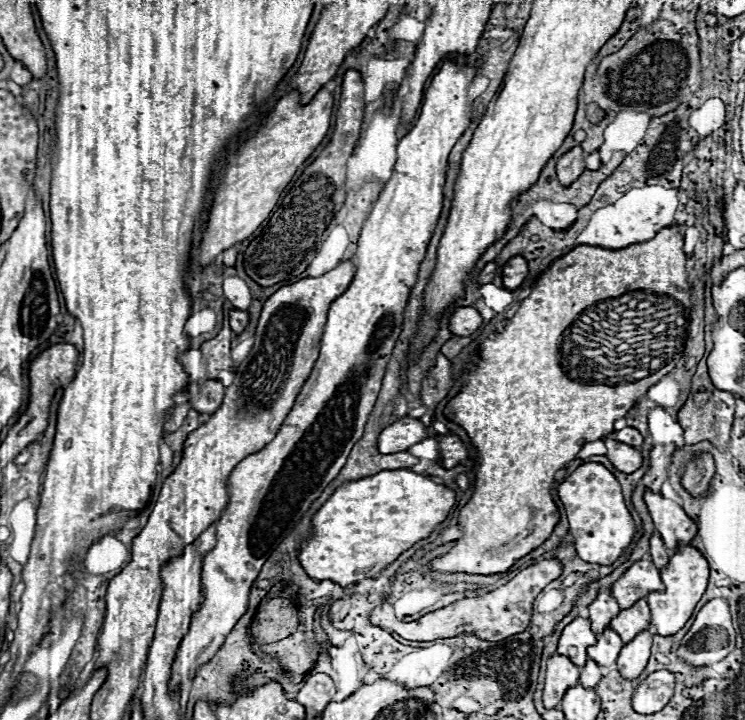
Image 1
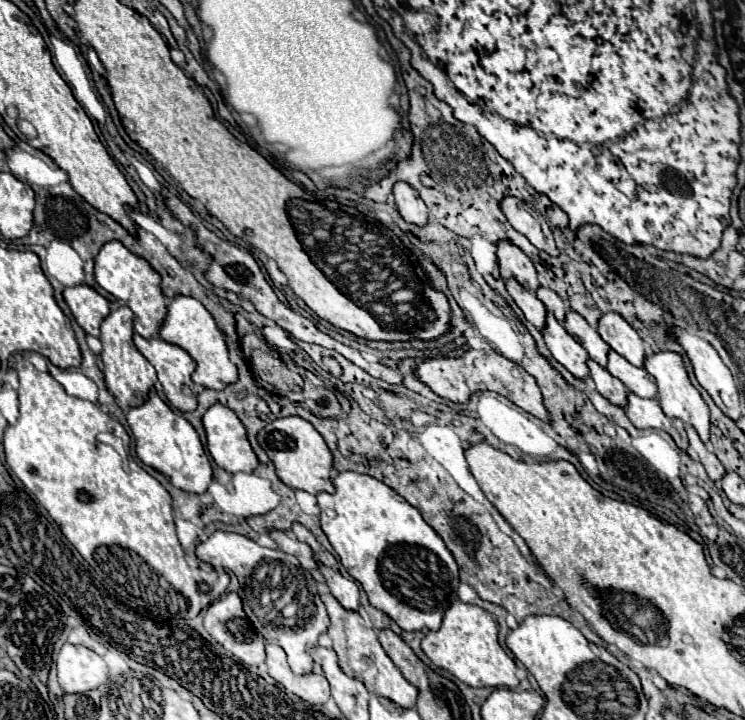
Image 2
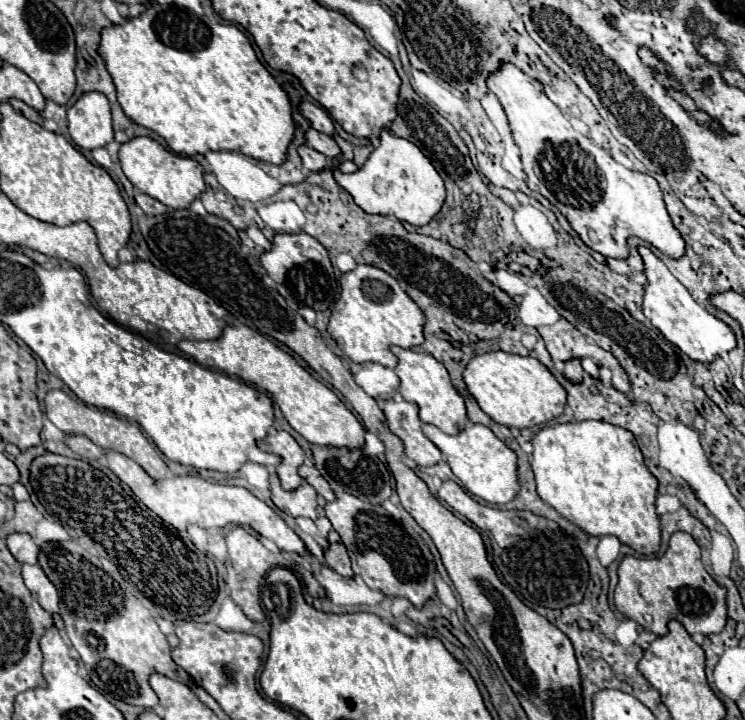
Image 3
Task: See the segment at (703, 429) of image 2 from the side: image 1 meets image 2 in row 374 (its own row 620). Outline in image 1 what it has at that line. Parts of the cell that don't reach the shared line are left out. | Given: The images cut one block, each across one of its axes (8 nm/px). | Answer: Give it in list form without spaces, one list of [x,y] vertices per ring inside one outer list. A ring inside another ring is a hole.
[[[692,546],[680,548],[680,552],[676,552],[670,558],[668,568],[662,570],[662,582],[666,586],[666,592],[652,592],[648,596],[650,614],[652,614],[652,626],[656,626],[660,636],[674,636],[678,630],[684,628],[684,624],[694,614],[694,608],[700,602],[702,594],[706,592],[708,574],[710,574],[710,570],[708,570],[706,558]]]

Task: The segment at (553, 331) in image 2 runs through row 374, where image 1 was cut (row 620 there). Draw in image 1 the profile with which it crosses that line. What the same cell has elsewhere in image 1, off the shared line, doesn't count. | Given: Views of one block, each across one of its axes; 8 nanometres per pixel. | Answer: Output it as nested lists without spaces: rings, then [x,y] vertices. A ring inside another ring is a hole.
[[[576,618],[562,630],[558,640],[558,654],[566,654],[566,658],[570,658],[578,668],[582,668],[588,660],[586,650],[594,646],[594,642],[596,634],[590,628],[590,620]]]

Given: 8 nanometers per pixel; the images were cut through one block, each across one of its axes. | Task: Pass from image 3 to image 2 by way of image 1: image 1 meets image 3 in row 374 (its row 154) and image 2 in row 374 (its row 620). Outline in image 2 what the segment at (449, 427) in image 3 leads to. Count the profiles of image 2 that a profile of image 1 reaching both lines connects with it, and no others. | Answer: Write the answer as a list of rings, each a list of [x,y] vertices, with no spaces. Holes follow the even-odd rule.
[[[176,296],[168,304],[168,314],[166,314],[164,324],[160,326],[158,334],[160,334],[162,340],[184,348],[192,356],[192,360],[196,362],[196,370],[192,374],[192,380],[196,384],[202,384],[202,386],[212,388],[212,390],[224,390],[228,384],[234,384],[238,380],[236,366],[228,358],[228,348],[226,348],[224,334],[214,324],[212,314],[196,298]]]

